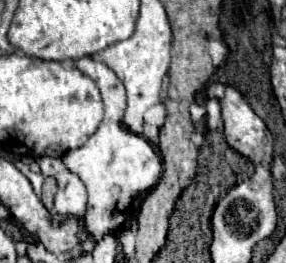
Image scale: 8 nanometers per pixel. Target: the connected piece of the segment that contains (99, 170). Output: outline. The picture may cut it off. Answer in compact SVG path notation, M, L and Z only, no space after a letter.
M83 57L77 61L79 71L89 75L97 87L101 89L101 97L105 103L105 117L99 129L87 139L85 145L79 149L71 149L63 155L65 167L75 173L89 193L89 205L85 215L85 229L93 241L101 241L105 235L115 233L123 227L129 217L129 207L133 199L141 193L151 191L161 175L161 159L149 145L143 135L131 133L123 125L123 113L127 109L125 101L125 87L117 79L117 75L105 65L91 57Z

